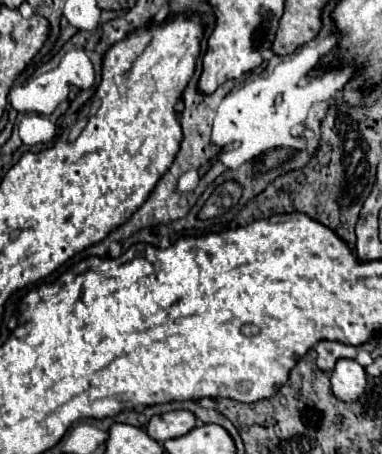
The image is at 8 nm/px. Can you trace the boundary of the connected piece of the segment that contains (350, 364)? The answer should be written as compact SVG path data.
M342 358L332 372L332 392L342 402L354 402L364 394L366 372L356 360Z

